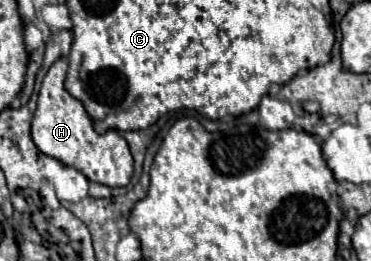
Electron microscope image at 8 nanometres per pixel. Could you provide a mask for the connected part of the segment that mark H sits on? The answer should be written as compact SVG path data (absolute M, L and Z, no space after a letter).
M59 59L51 65L51 69L47 71L43 83L41 83L41 89L39 89L39 97L37 97L37 109L35 109L35 115L33 115L33 125L31 125L31 137L35 141L35 145L49 157L55 157L57 161L69 165L69 167L75 167L77 171L81 171L89 181L95 181L95 183L101 183L101 185L107 185L107 187L123 187L131 181L131 175L133 175L133 157L131 157L131 151L127 147L127 141L123 141L123 137L117 133L117 131L107 131L103 135L95 133L93 125L91 125L91 119L85 111L85 107L65 91L63 83L65 83L65 75L67 75L67 61Z

